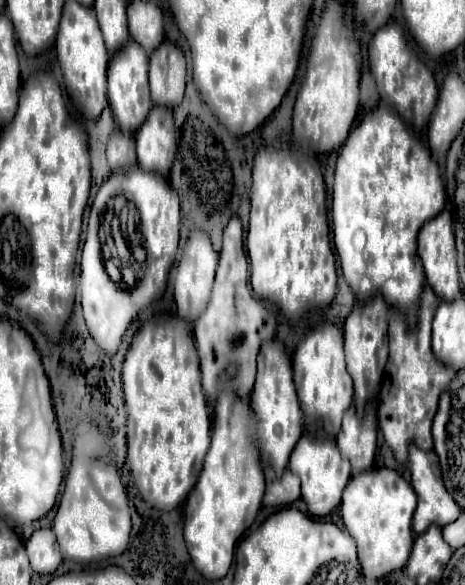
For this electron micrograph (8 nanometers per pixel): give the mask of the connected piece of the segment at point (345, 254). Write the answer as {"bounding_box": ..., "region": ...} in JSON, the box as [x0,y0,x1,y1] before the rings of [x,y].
{"bounding_box":[333,107,445,325],"region":[[[377,107],[369,111],[359,125],[355,125],[339,149],[335,183],[333,183],[333,243],[341,261],[343,277],[361,303],[381,295],[391,307],[405,313],[409,325],[417,325],[417,309],[421,305],[421,293],[425,273],[421,259],[417,257],[417,233],[421,225],[441,213],[445,205],[443,181],[437,163],[431,159],[429,149],[417,139],[399,113],[391,107]]]}

